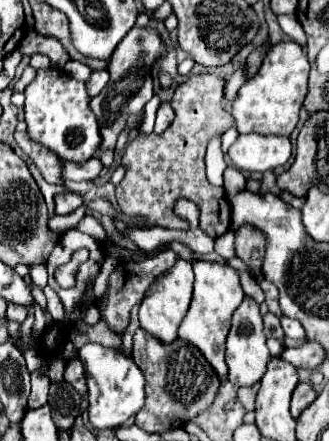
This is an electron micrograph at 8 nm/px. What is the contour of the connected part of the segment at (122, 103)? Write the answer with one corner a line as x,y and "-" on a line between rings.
133,27
127,35
125,41
121,41
113,53
113,59
109,61
109,83
107,87
91,99
91,109
97,115
99,127
101,127
101,149
115,147
117,137
127,129
127,119
129,115
137,115
137,127
141,125
143,119
143,109
145,103
153,97
153,67
159,59
167,55
167,47
161,39
161,35
153,27

